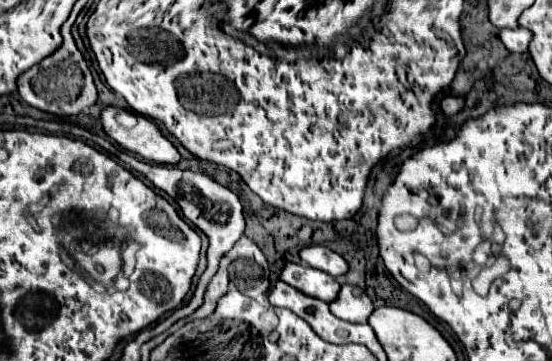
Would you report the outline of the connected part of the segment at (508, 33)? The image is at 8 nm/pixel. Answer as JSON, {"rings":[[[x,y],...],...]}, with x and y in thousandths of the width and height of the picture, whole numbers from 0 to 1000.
{"rings":[[[947,75],[908,80],[904,86],[904,108],[929,147],[955,147],[955,130],[958,130],[958,114],[962,114],[962,91],[955,80],[947,80]]]}

